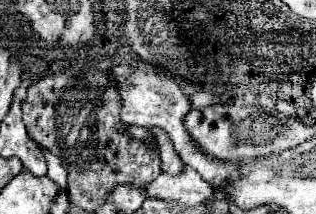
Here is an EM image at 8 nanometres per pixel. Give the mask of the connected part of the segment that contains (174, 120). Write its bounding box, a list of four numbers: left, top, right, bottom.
[110,66,234,186]

